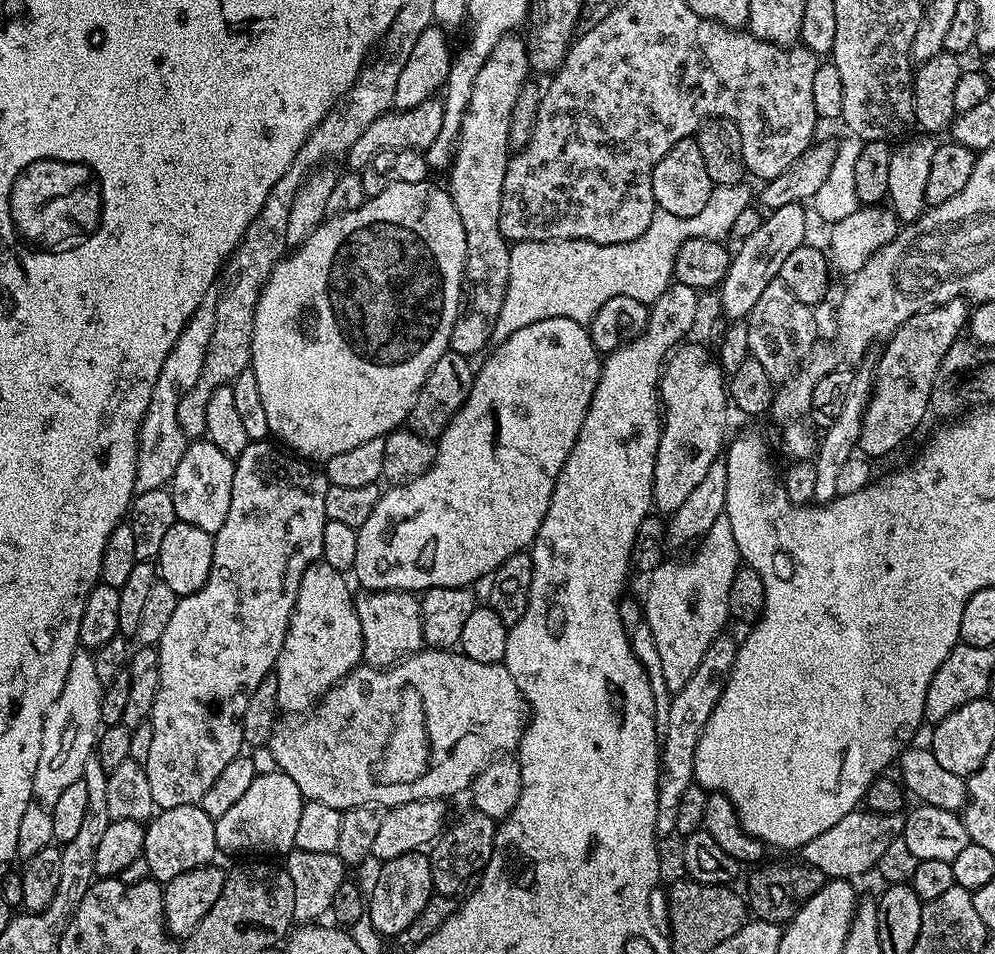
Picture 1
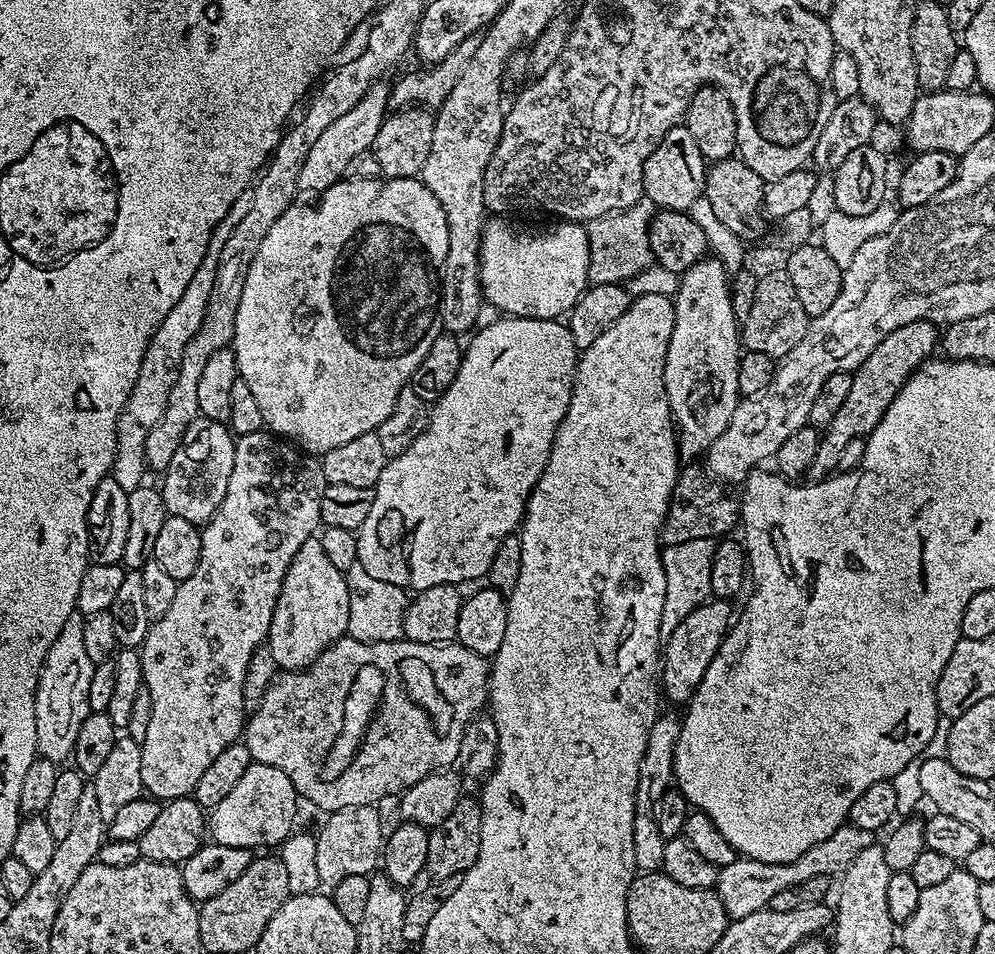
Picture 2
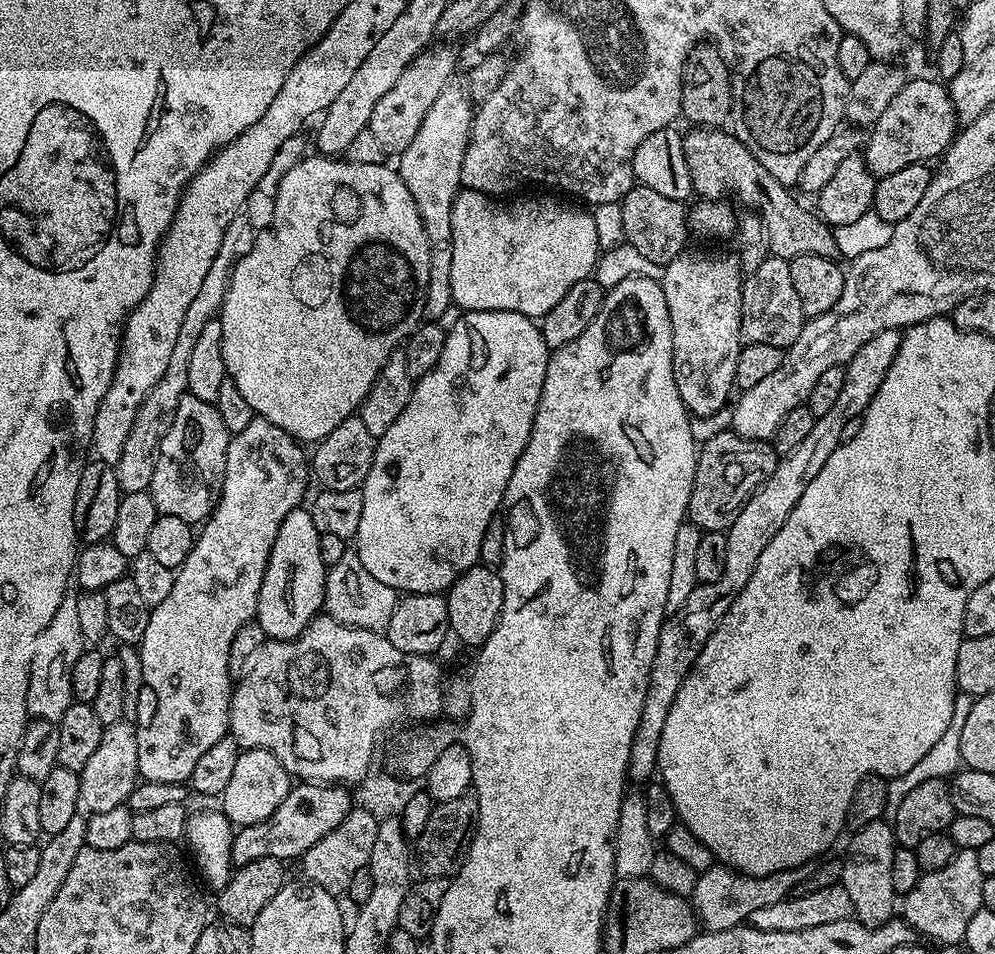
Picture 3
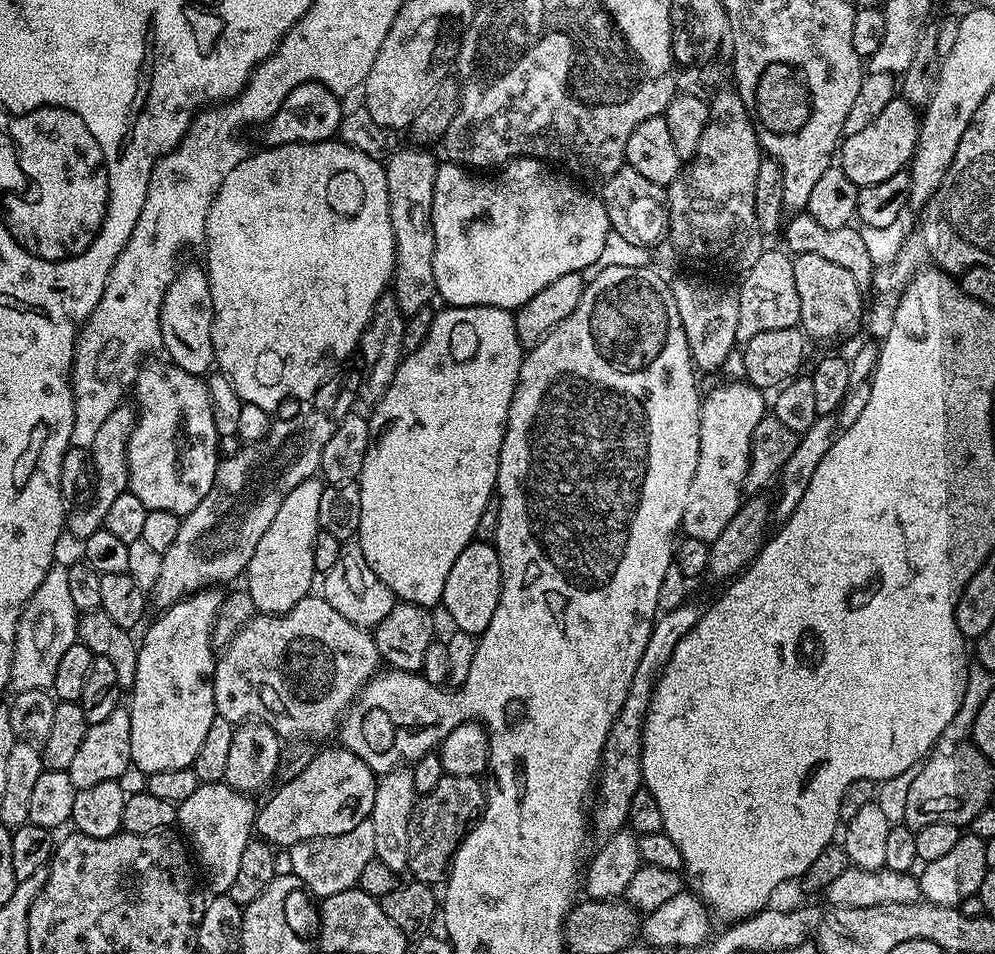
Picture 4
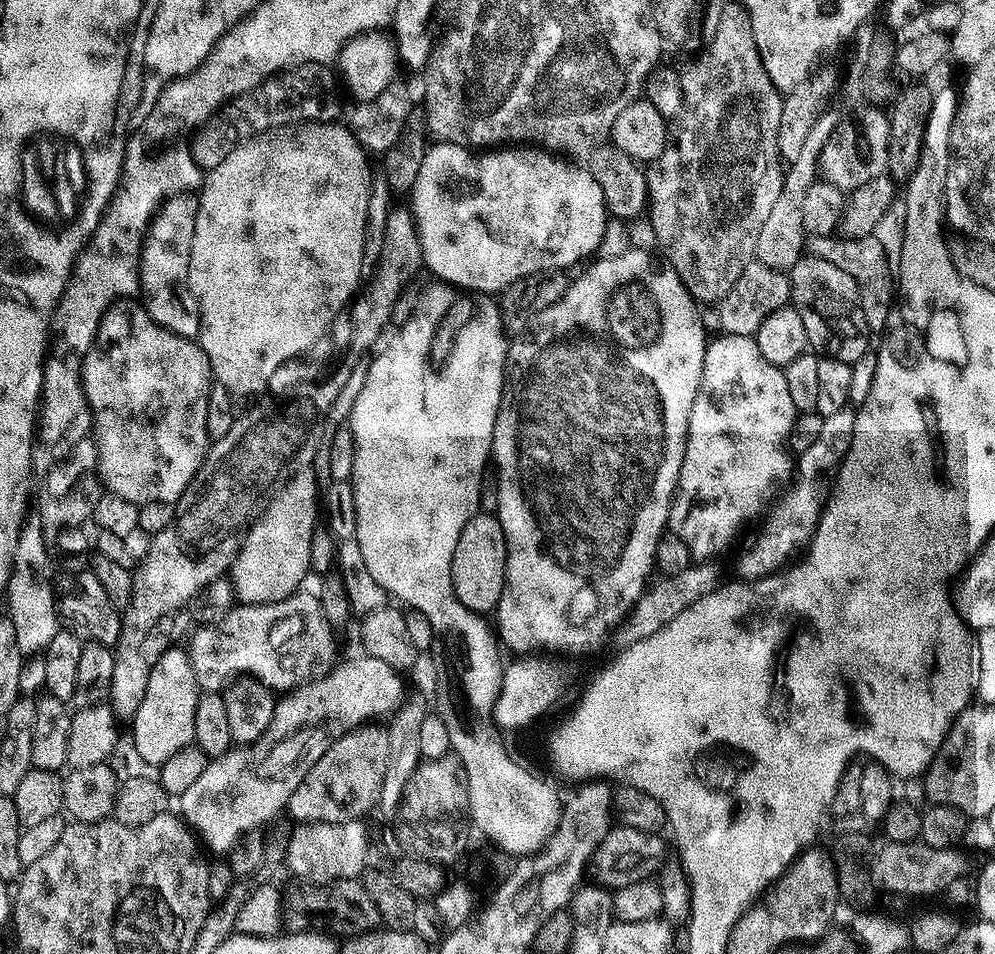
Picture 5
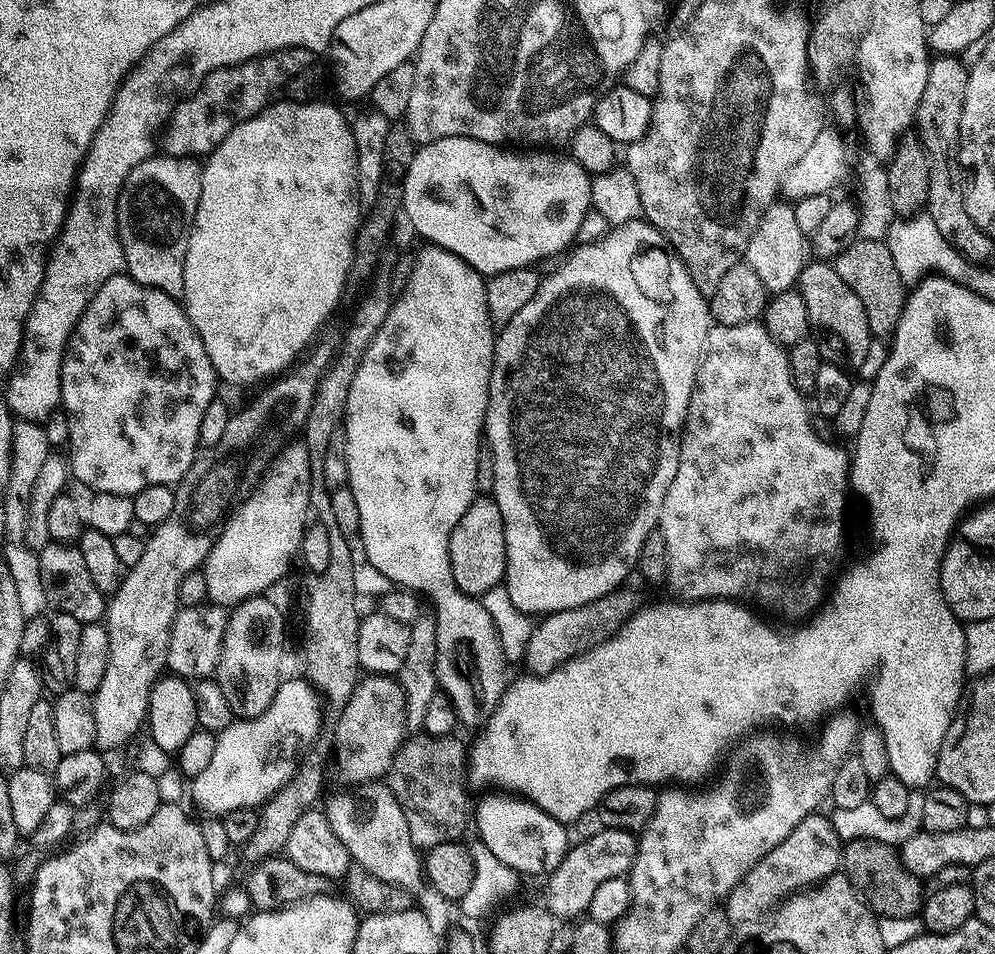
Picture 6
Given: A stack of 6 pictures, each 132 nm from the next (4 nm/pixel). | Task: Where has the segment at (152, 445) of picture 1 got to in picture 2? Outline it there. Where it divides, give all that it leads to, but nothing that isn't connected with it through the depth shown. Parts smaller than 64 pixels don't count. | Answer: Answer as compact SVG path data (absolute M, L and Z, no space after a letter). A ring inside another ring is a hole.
M251 195L239 196L232 209L226 214L226 218L222 218L206 250L206 258L202 258L202 266L198 266L190 286L186 286L182 298L178 298L178 306L174 306L174 310L170 310L170 314L166 314L166 318L162 318L162 322L156 327L152 341L148 344L146 354L142 358L142 370L138 370L134 390L130 390L130 398L118 418L116 460L112 464L110 473L110 477L128 493L145 483L144 472L146 473L148 468L147 458L144 456L147 435L150 434L152 428L160 424L162 414L166 410L166 402L170 402L170 390L174 390L174 382L178 382L182 354L188 343L194 338L194 334L198 334L198 326L202 326L204 321L204 315L210 302L210 290L214 290L214 278L218 270L222 246L226 246L226 238L230 238L234 226L238 226L246 210L250 210L251 201Z

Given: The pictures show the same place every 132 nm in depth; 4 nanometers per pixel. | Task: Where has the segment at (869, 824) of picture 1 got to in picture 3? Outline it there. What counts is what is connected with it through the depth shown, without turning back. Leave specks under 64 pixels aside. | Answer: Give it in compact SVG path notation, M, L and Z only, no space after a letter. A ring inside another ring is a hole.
M713 866L697 875L690 903L697 921L707 931L730 930L751 921L754 910L762 910L762 906L774 906L774 902L782 902L787 896L793 895L808 875L810 872L807 867L782 870L769 876L745 876L743 872L736 872L727 866Z

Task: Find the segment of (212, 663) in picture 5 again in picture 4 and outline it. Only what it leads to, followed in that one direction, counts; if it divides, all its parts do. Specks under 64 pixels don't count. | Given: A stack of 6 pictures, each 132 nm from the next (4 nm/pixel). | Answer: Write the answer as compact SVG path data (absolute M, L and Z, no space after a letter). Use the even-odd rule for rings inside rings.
M320 594L302 598L289 612L253 616L239 634L227 641L225 648L228 649L224 653L219 653L212 679L217 716L226 718L233 726L245 720L260 720L285 741L320 740L331 732L333 735L360 689L382 664L373 633L346 622Z

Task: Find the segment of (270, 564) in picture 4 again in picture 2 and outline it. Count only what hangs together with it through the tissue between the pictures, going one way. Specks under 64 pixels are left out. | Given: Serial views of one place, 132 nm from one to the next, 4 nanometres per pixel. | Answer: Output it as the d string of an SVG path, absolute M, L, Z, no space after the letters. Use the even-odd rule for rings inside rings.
M313 538L302 542L298 554L294 554L294 562L286 570L286 578L282 582L282 590L278 594L278 602L274 608L274 618L270 618L270 630L266 646L270 654L274 654L277 669L286 672L298 672L309 668L335 640L341 640L348 635L350 622L350 590L346 586L346 575L339 572L327 555L322 551L322 542Z

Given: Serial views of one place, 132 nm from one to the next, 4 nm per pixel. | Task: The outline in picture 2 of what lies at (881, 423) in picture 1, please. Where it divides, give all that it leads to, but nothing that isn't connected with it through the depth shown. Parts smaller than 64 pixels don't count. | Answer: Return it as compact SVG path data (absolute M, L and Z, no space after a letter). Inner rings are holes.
M919 320L918 322L906 322L906 326L898 326L894 334L886 334L878 346L852 372L850 382L850 394L846 397L846 402L842 402L838 414L834 414L834 422L830 422L827 428L823 429L820 437L820 445L814 456L813 464L809 466L806 473L809 481L815 482L823 480L835 473L838 469L838 454L842 454L842 449L854 438L867 438L882 422L882 416L896 395L902 390L902 386L920 368L925 360L933 355L932 352L938 348L938 328L931 320Z

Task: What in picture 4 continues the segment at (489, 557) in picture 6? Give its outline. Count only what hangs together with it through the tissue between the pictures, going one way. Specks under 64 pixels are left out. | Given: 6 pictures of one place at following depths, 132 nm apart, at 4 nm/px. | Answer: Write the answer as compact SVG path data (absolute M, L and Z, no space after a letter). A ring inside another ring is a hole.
M474 539L458 554L454 566L450 566L450 575L446 578L442 608L448 611L450 619L456 623L460 632L471 638L479 638L490 626L494 610L498 610L498 598L502 590L502 566L496 553L495 543Z

